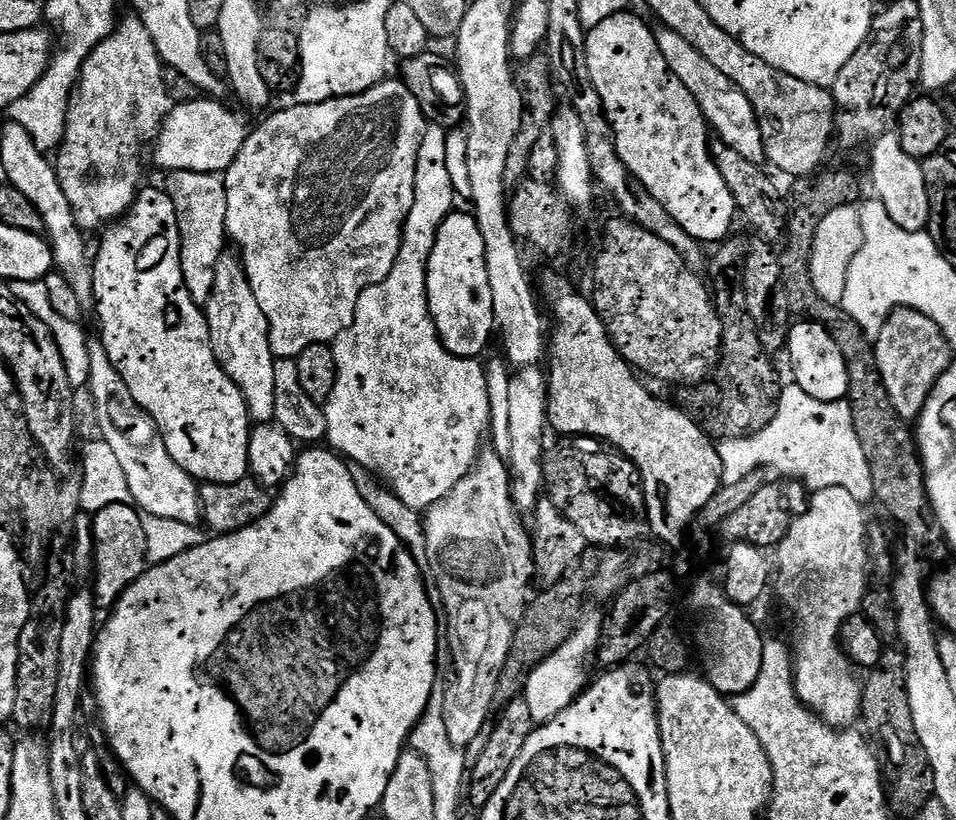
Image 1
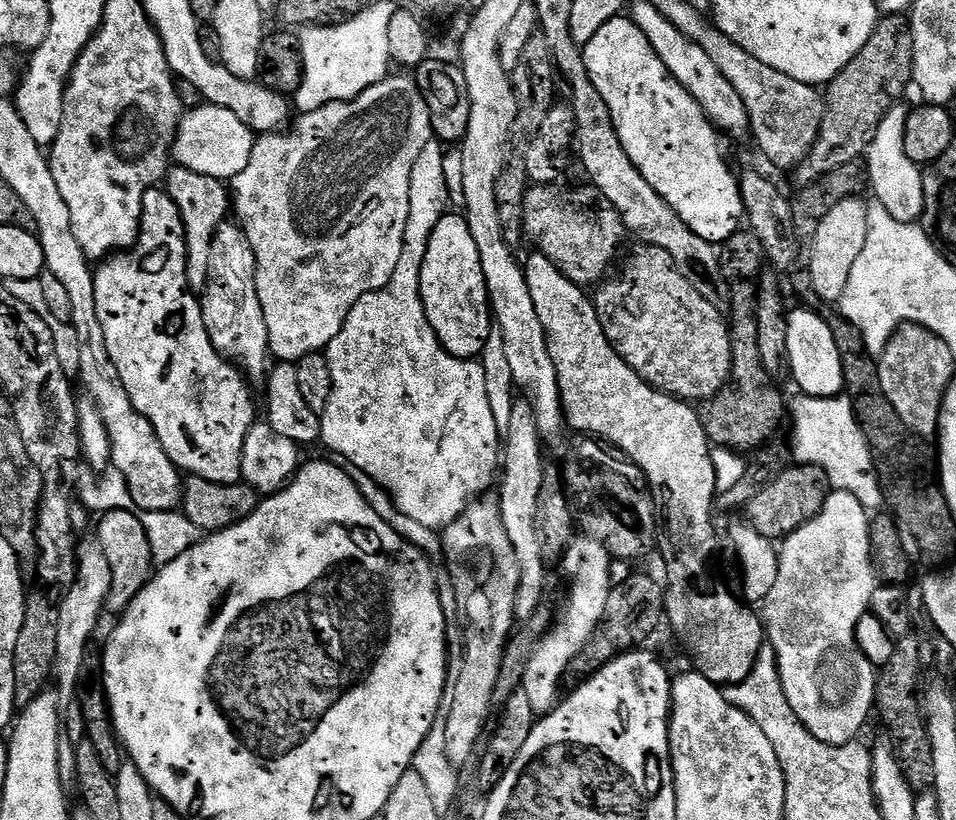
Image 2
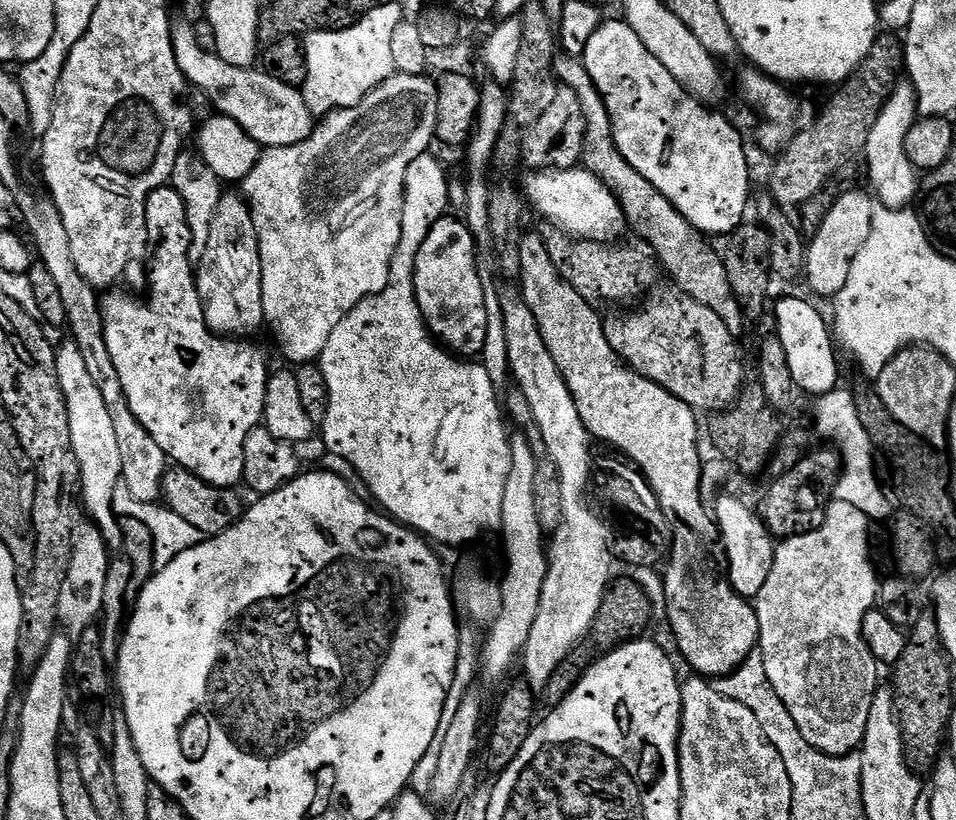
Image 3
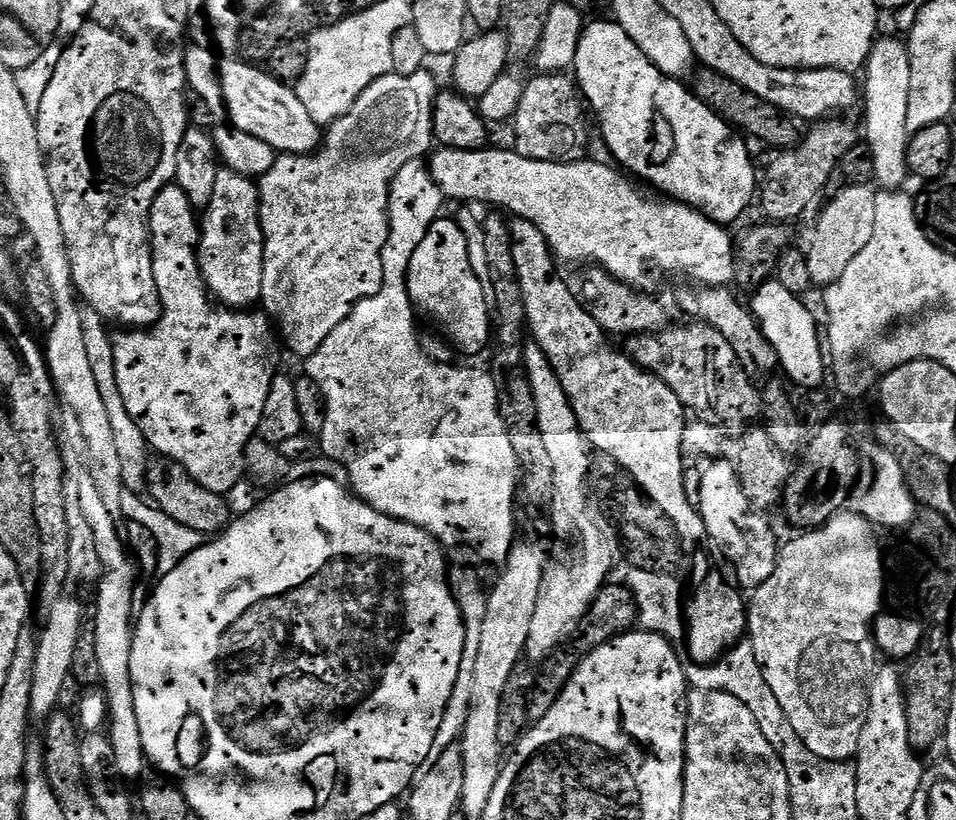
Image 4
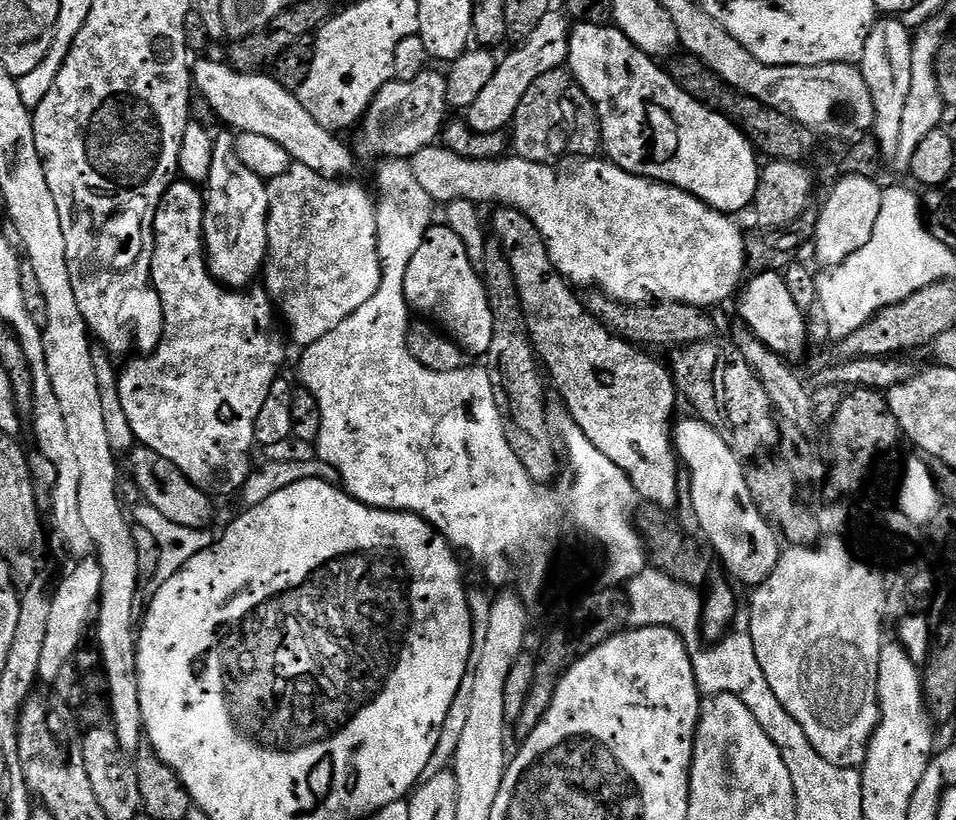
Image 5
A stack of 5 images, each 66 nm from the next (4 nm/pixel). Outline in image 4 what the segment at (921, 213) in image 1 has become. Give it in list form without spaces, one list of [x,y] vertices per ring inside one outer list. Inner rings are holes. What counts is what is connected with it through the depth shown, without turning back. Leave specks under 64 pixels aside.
[[[888,36],[877,39],[872,45],[872,52],[868,56],[868,62],[862,69],[862,100],[868,105],[864,108],[864,120],[868,123],[868,140],[866,147],[872,152],[871,171],[876,171],[876,180],[879,187],[884,190],[896,190],[901,187],[904,179],[909,179],[908,163],[906,162],[906,150],[910,134],[906,130],[906,102],[910,102],[910,58],[908,57],[908,45],[903,39],[895,40]]]

